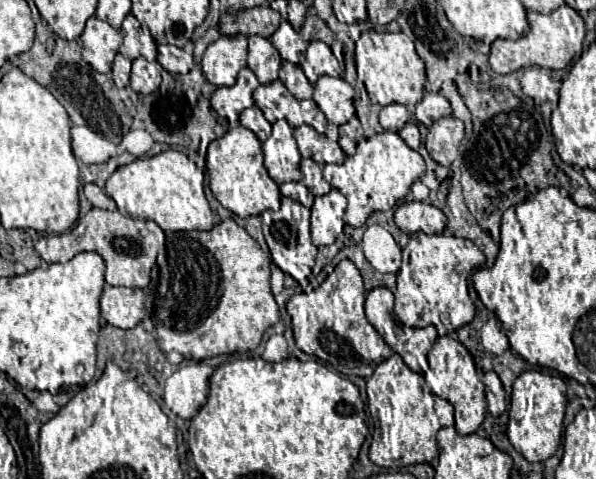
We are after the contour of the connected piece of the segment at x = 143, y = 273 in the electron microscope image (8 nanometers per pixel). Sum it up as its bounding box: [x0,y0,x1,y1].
[36,209,164,287]

